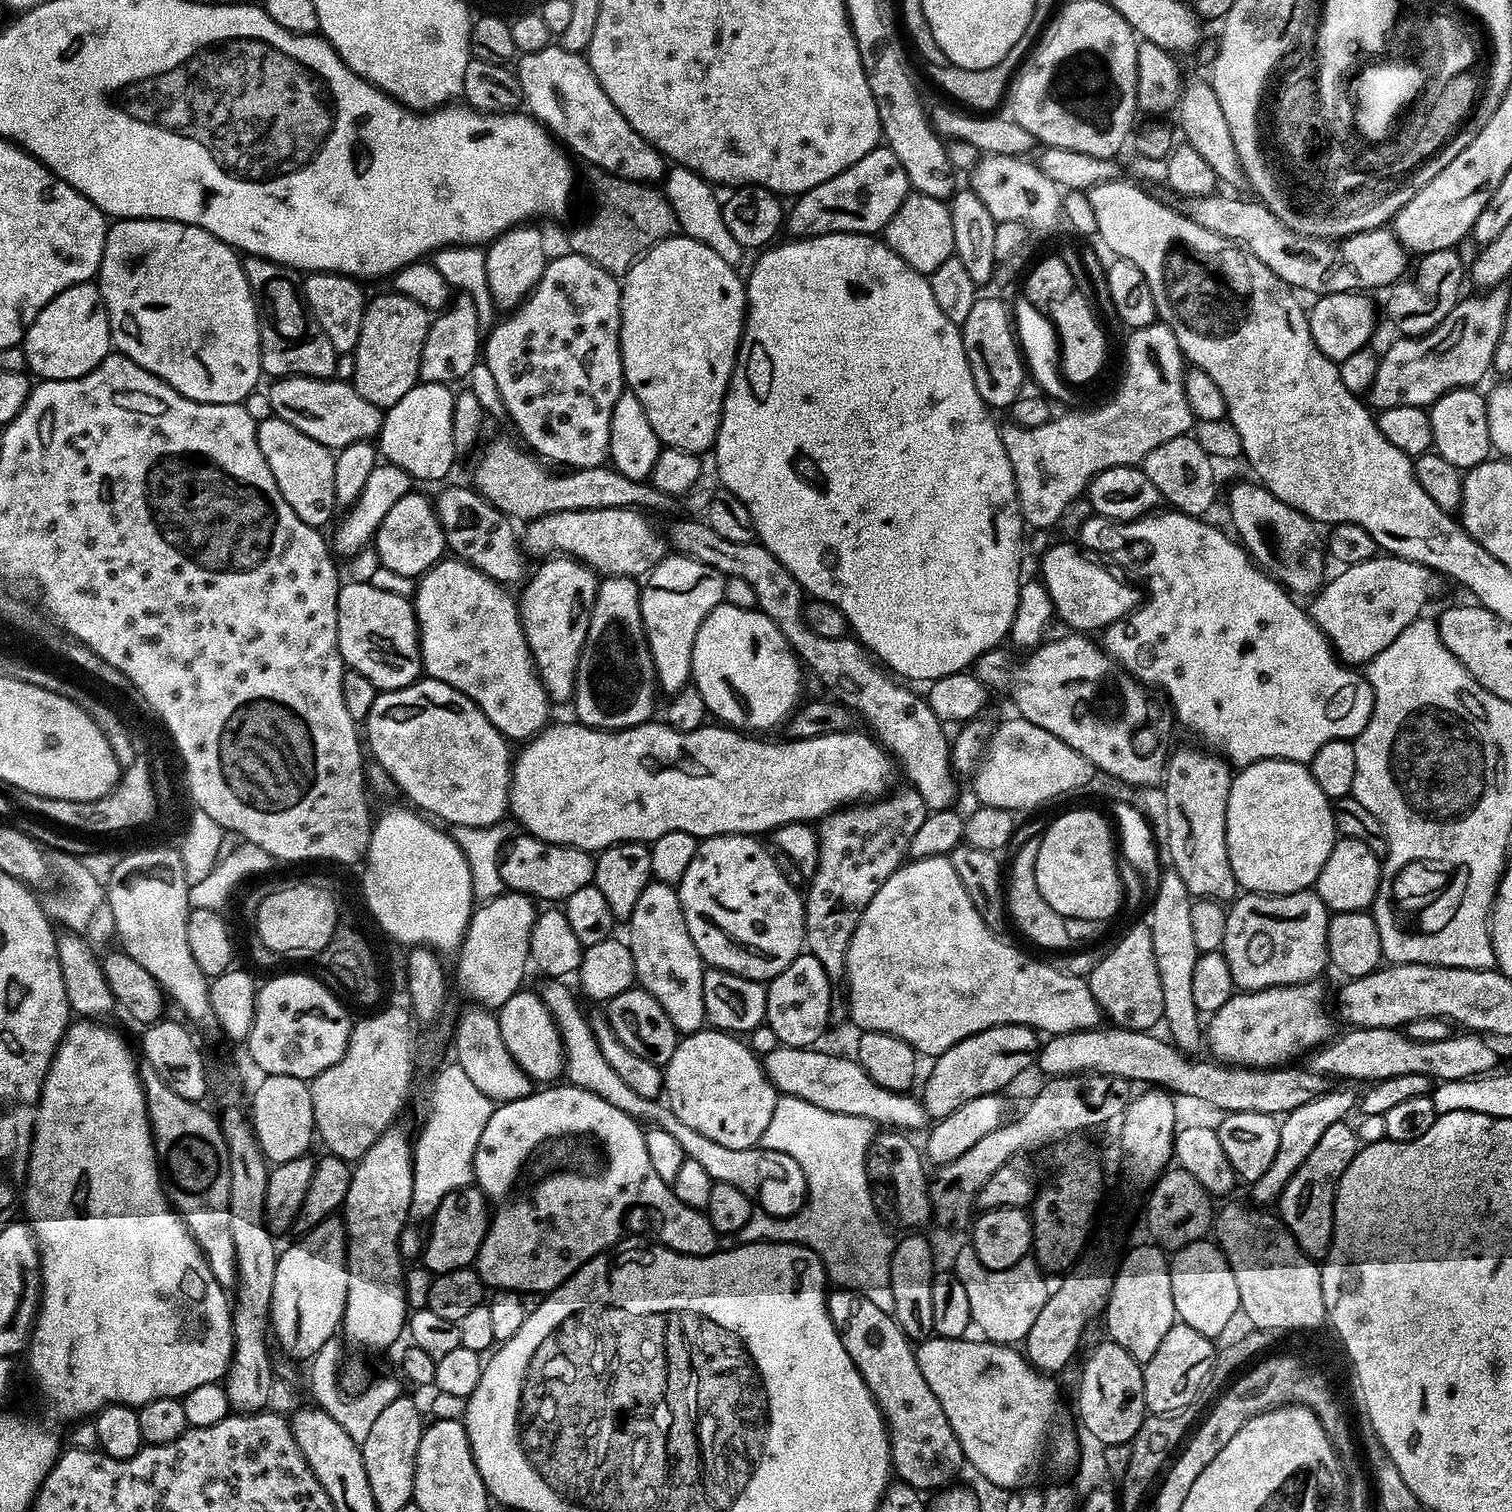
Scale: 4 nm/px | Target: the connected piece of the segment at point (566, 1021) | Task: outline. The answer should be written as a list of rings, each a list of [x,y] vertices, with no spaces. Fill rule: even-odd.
[[[552,978],[544,983],[548,984],[538,988],[538,994],[546,1010],[550,1010],[564,1043],[564,1076],[567,1083],[573,1084],[575,1088],[590,1090],[590,1094],[598,1094],[598,1098],[606,1098],[610,1106],[618,1106],[622,1114],[630,1114],[638,1121],[652,1120],[648,1122],[678,1138],[678,1146],[682,1146],[685,1157],[701,1163],[713,1182],[738,1186],[738,1190],[742,1190],[742,1194],[749,1196],[759,1209],[761,1206],[760,1210],[765,1215],[783,1218],[793,1216],[803,1208],[808,1196],[808,1187],[805,1174],[794,1158],[782,1154],[781,1151],[766,1150],[759,1146],[746,1150],[730,1150],[730,1146],[713,1142],[712,1139],[706,1138],[706,1134],[698,1134],[698,1130],[686,1126],[682,1118],[678,1118],[668,1109],[667,1103],[659,1099],[642,1098],[642,1094],[626,1086],[626,1082],[622,1082],[622,1077],[611,1068],[610,1062],[602,1058],[602,1050],[598,1050],[598,1042],[588,1025],[585,1009],[580,1009],[580,1004],[576,1001],[577,993],[575,991],[572,993],[564,985],[567,983],[560,978]]]

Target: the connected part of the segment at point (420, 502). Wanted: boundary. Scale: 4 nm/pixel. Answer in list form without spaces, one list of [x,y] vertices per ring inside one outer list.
[[[413,490],[398,498],[390,506],[382,526],[378,526],[374,549],[380,564],[396,576],[413,576],[419,578],[429,572],[440,560],[445,559],[446,545],[444,531],[436,517],[436,510],[431,499],[428,500],[419,490]]]

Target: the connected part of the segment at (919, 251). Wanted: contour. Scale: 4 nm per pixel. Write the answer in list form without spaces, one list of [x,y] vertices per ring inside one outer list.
[[[913,191],[898,210],[898,214],[894,214],[894,218],[890,218],[890,222],[884,227],[882,239],[915,272],[931,274],[956,250],[952,209],[943,199]]]

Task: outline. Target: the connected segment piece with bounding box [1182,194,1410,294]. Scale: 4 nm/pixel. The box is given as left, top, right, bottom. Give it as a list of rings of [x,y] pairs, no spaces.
[[[1193,196],[1185,199],[1182,211],[1198,226],[1206,226],[1224,238],[1230,238],[1237,244],[1247,248],[1248,252],[1258,258],[1282,284],[1293,290],[1305,288],[1311,294],[1327,294],[1333,291],[1333,284],[1318,282],[1318,274],[1324,266],[1334,262],[1334,254],[1341,266],[1356,276],[1363,289],[1387,289],[1397,280],[1405,279],[1410,268],[1410,252],[1403,242],[1397,238],[1391,227],[1379,226],[1376,229],[1361,227],[1360,232],[1352,232],[1335,244],[1332,240],[1323,240],[1320,236],[1304,236],[1303,231],[1295,232],[1288,228],[1287,223],[1269,205],[1259,199],[1239,200],[1236,196]]]

